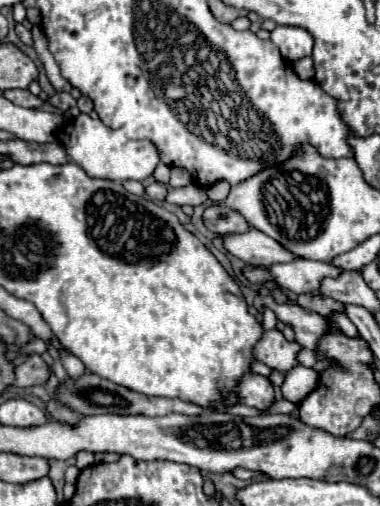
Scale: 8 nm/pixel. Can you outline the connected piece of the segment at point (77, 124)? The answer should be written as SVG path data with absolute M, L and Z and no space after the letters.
M80 114L58 130L58 142L66 148L70 160L86 170L88 176L106 180L146 180L160 162L158 148L150 140L128 140L122 128L108 128L102 120Z

